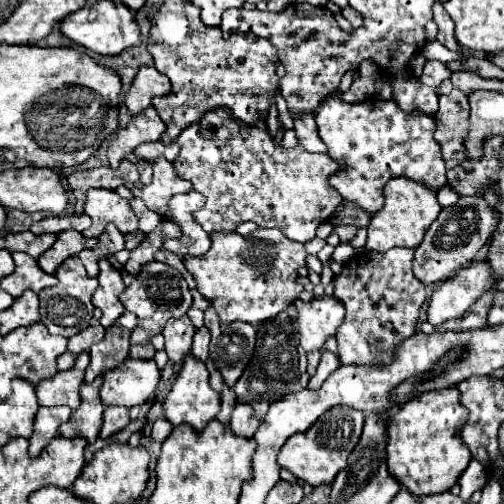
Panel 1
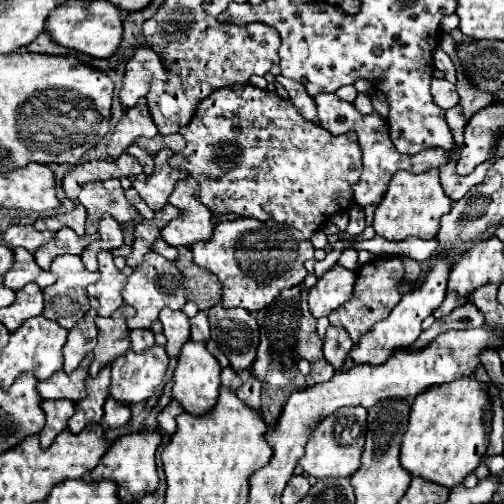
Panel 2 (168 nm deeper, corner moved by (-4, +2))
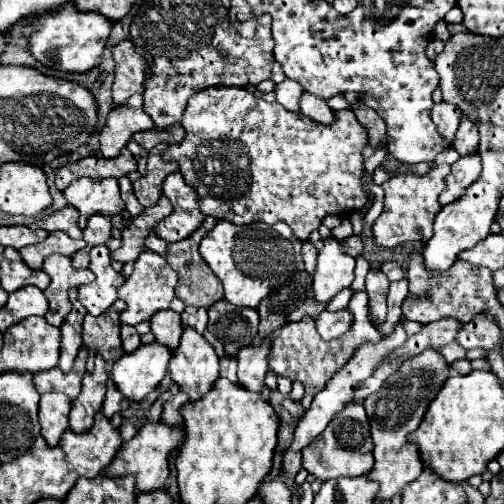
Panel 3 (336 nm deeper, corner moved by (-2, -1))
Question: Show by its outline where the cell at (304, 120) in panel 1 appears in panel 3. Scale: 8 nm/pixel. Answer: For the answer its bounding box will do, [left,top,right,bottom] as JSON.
[274,79,302,111]

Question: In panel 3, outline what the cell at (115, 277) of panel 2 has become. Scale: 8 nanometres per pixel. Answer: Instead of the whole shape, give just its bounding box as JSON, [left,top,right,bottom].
[78,245,124,315]

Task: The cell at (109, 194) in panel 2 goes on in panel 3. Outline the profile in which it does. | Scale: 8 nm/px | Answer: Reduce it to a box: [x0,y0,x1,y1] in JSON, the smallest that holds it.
[64,179,124,229]

